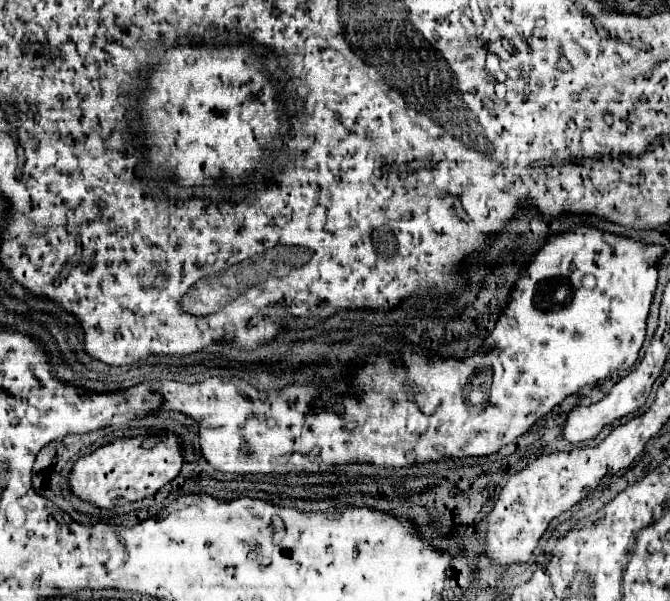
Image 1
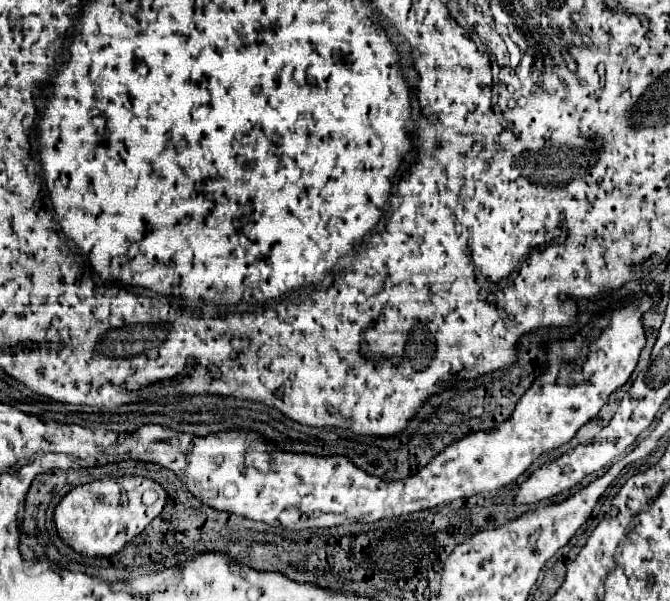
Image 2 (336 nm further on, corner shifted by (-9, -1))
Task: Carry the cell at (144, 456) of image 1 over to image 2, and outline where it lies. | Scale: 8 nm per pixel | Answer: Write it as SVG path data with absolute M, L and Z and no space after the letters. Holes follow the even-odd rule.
M141 476L103 478L91 484L73 488L55 508L53 522L57 536L75 552L87 558L111 558L127 542L145 530L145 526L157 518L165 506L165 490Z

